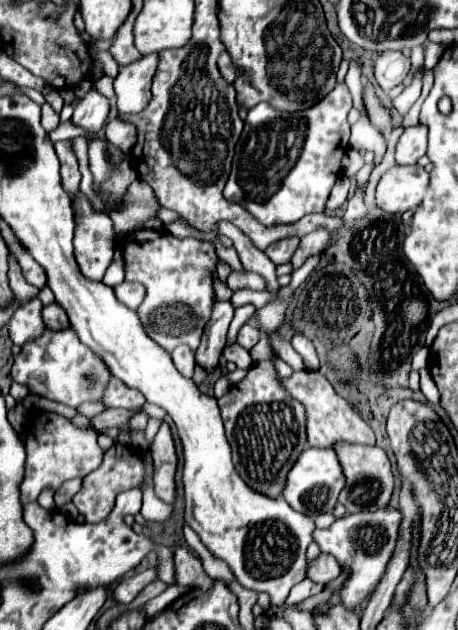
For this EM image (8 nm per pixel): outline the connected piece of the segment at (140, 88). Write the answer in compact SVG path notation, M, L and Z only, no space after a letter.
M156 54L144 56L140 62L122 66L116 80L116 108L120 114L138 114L150 102L150 84L156 72Z

